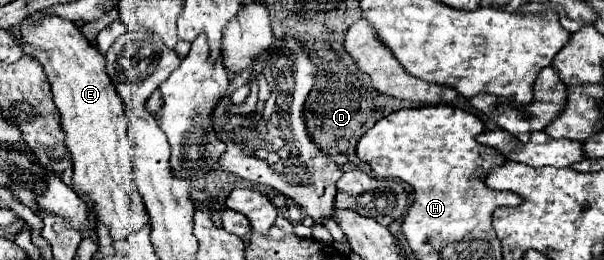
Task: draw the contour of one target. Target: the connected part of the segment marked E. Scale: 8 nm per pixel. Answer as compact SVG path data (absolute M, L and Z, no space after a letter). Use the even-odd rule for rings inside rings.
M48 17L42 25L26 29L16 39L24 43L26 55L42 63L52 85L54 103L62 115L66 147L74 163L74 189L94 201L96 217L110 227L112 239L128 237L148 223L148 213L132 177L130 153L134 153L134 143L126 133L128 117L122 97L118 97L118 91L106 75L104 55L86 41L74 23L62 21L60 17Z

